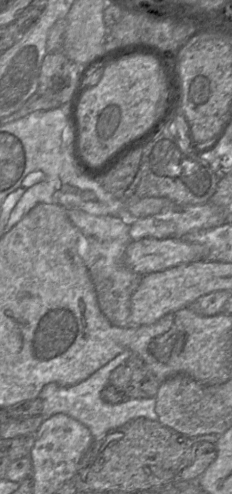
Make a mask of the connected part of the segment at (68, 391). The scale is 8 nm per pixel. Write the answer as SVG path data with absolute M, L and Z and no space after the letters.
M123 351L76 385L69 387L63 387L56 383L45 385L38 395L42 402L41 416L47 419L58 413L66 414L85 425L91 432L93 440L100 439L107 431L136 418L158 420L155 411L155 397L127 398L116 404L107 403L101 398L101 391L109 384L111 372L119 365L126 364L130 354L130 351Z

